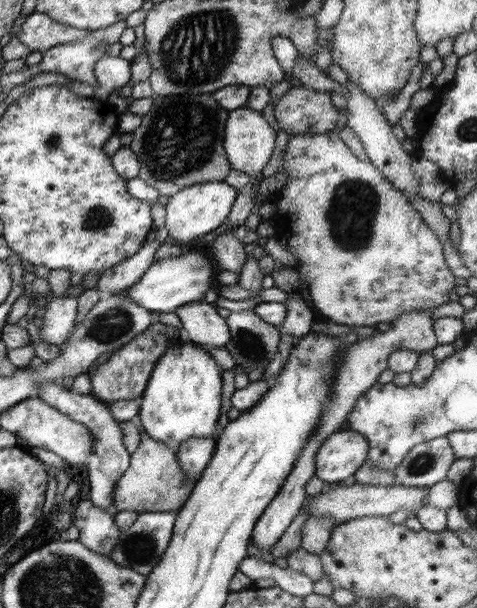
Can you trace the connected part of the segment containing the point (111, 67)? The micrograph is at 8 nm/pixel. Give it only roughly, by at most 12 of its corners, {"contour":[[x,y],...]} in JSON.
{"contour":[[106,55],[94,64],[94,98],[111,100],[131,64]]}

